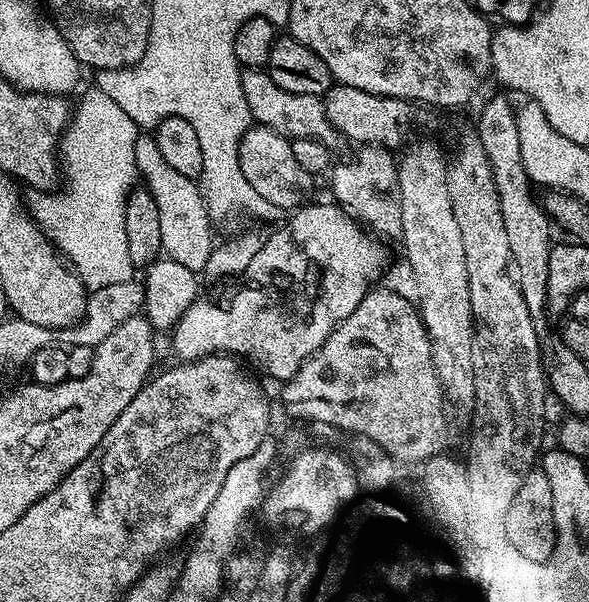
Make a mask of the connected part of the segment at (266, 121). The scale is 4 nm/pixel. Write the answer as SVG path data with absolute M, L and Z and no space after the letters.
M247 69L242 72L241 76L245 101L249 101L251 118L258 126L273 129L289 140L318 139L321 143L331 145L334 139L337 139L337 132L327 119L325 105L320 96L285 93L285 89L281 89L281 85L273 85L273 81L263 69Z

